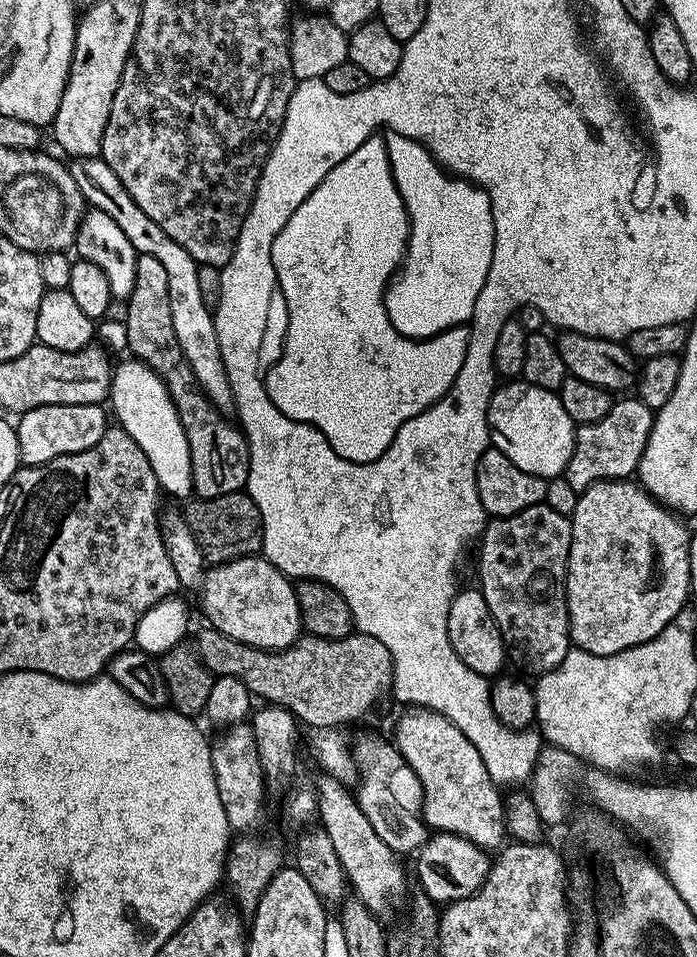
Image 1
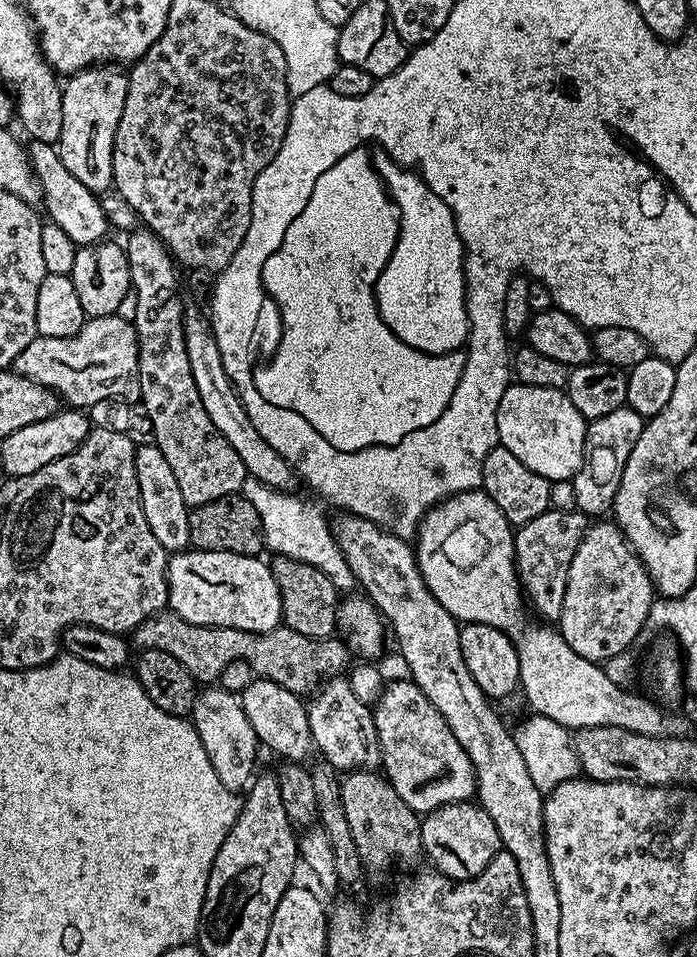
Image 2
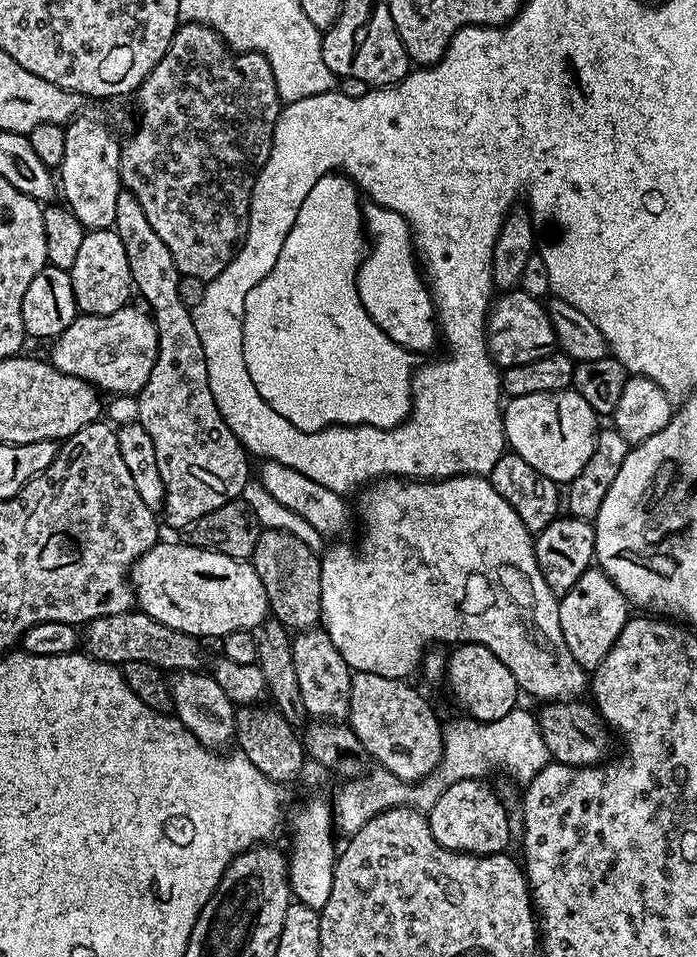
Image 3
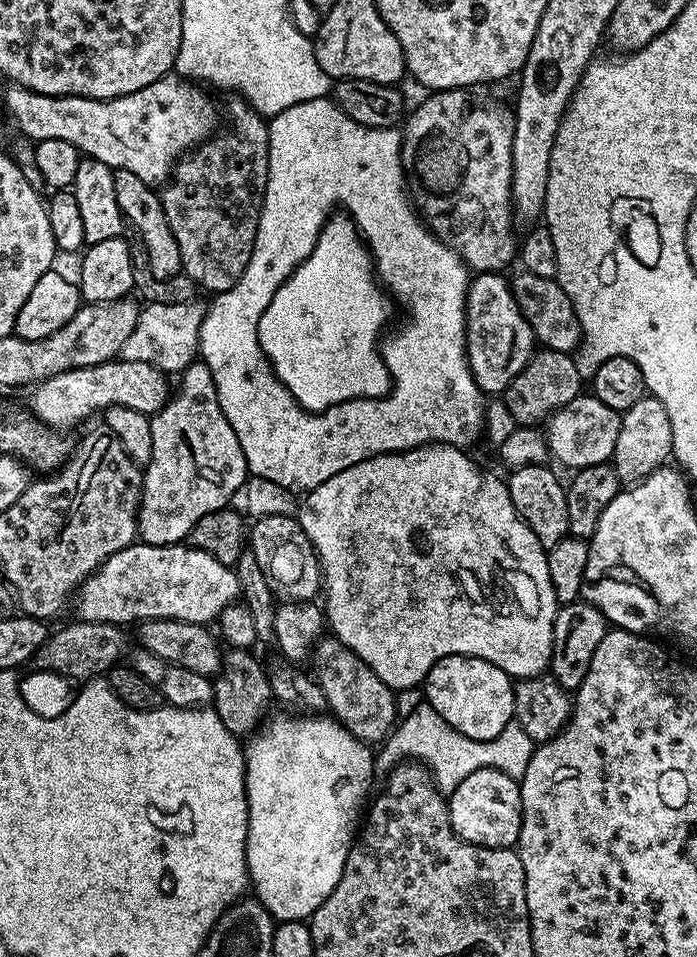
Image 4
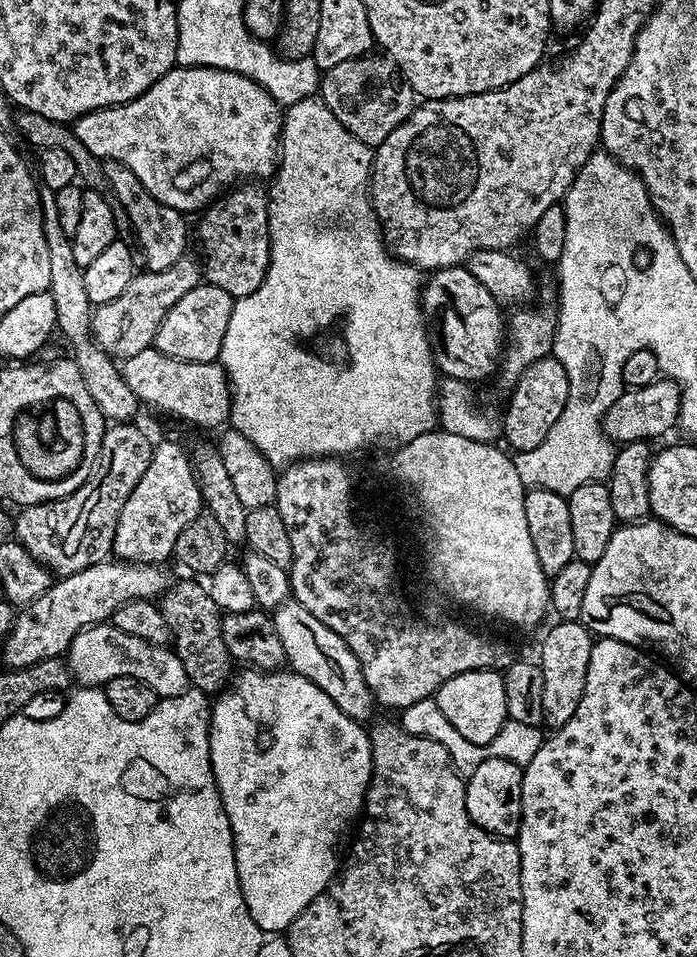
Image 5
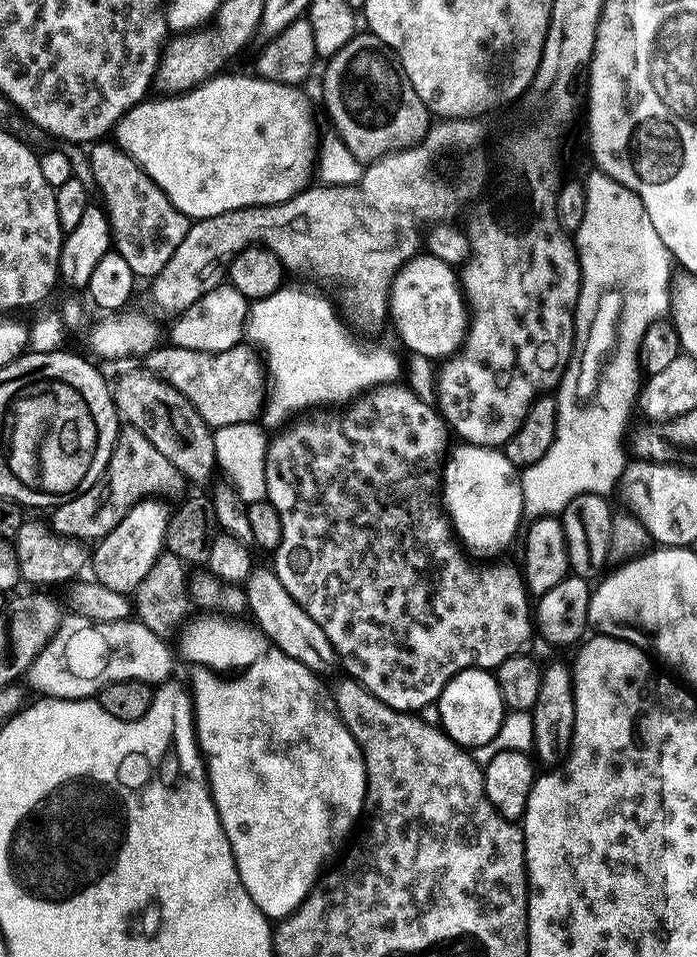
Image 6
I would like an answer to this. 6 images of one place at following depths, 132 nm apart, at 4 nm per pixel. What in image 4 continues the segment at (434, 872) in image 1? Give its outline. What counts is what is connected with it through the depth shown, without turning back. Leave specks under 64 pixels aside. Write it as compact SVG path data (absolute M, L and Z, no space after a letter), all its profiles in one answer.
M497 768L474 770L447 797L448 821L466 842L483 848L515 849L520 843L522 826L522 794L519 779Z

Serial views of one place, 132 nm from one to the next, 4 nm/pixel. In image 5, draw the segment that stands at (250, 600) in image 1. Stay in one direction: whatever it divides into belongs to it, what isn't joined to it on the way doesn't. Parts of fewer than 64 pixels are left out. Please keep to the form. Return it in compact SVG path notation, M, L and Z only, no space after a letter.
M101 562L59 577L42 595L28 601L15 613L12 626L2 640L5 665L25 668L39 660L59 657L82 629L105 623L118 606L131 600L152 600L167 592L170 579L164 570L154 564Z

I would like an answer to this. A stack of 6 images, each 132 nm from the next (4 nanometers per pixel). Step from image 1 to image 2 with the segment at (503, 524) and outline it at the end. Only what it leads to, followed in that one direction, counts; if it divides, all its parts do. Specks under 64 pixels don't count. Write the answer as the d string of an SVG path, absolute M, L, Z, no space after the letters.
M549 507L547 512L538 514L538 518L530 518L530 522L521 524L515 529L516 572L520 575L520 586L531 611L541 621L559 621L562 602L566 602L566 582L570 574L570 562L574 562L574 554L582 538L588 533L589 527L589 517L583 512L579 510L563 512Z

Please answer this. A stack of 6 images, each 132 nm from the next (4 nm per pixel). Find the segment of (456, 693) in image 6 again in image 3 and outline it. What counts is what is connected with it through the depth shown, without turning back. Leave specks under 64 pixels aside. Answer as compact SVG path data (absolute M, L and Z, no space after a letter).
M457 644L448 656L446 684L452 687L456 700L465 708L471 719L489 724L498 718L506 718L512 708L517 707L518 689L514 674L494 658L490 650L481 644Z

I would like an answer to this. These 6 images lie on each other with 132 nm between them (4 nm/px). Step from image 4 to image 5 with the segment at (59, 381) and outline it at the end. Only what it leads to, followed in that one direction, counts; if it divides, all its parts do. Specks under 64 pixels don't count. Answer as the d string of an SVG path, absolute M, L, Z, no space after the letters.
M154 346L138 350L122 362L122 371L126 386L134 390L141 405L157 408L160 412L169 412L188 424L197 424L200 428L216 428L227 421L232 414L232 390L224 367L219 362L186 362L175 360L159 352Z

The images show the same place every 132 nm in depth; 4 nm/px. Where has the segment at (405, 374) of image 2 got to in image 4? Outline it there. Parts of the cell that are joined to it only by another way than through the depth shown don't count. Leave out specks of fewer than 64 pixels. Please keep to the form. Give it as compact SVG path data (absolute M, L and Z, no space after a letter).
M347 214L329 216L314 250L310 250L308 257L282 282L258 322L258 342L264 357L272 365L276 378L308 412L324 412L347 400L378 400L388 394L392 379L380 345L380 331L384 328L383 295L374 279L370 253L356 221Z

